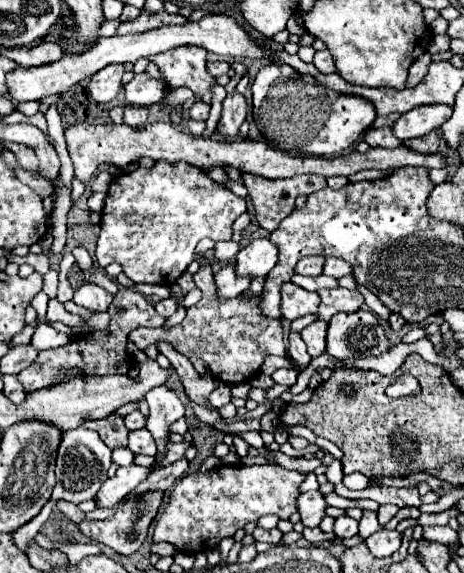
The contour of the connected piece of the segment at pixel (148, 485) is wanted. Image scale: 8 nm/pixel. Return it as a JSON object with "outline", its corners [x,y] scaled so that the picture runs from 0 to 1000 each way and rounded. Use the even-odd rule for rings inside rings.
{"outline":[[[388,801],[388,805],[371,808],[371,812],[332,818],[323,825],[323,836],[310,839],[297,850],[297,860],[306,864],[306,860],[319,860],[319,857],[362,857],[401,825],[401,815],[405,815],[405,805],[401,801]]]}

